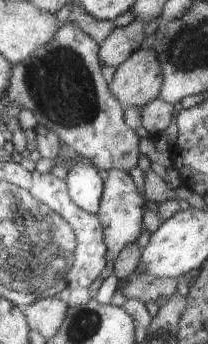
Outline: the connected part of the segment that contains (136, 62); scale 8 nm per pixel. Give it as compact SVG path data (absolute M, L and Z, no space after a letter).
M149 48L136 51L117 68L110 90L124 107L145 107L161 97L163 84L158 54Z

